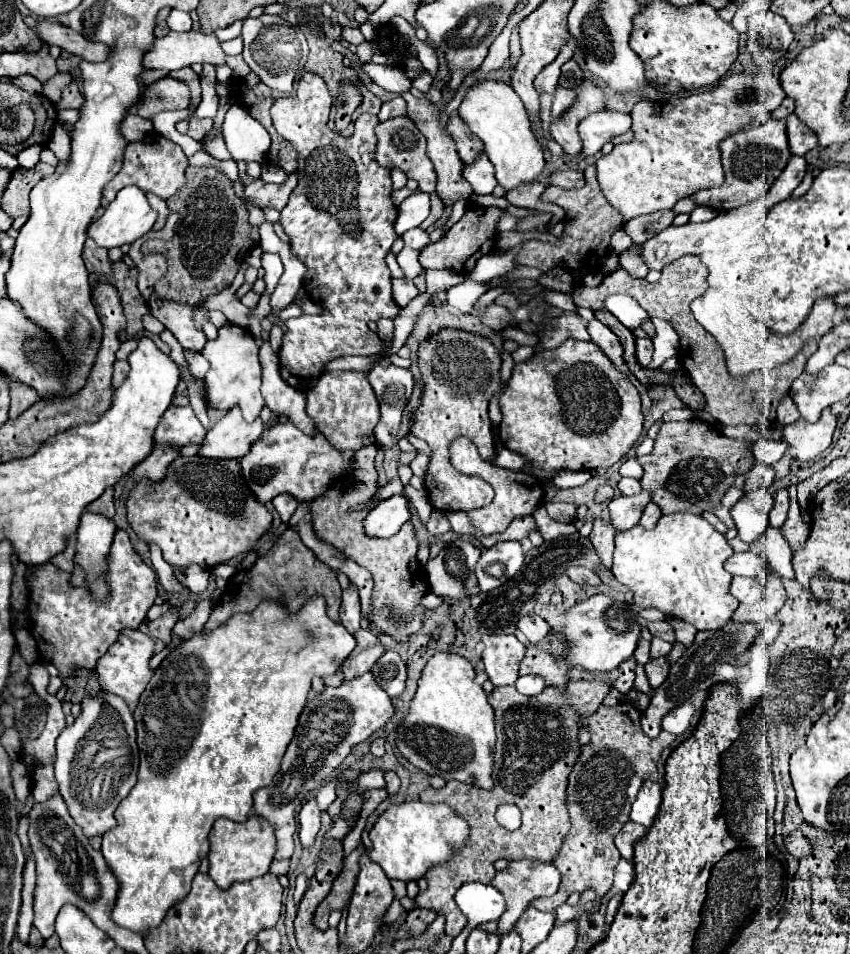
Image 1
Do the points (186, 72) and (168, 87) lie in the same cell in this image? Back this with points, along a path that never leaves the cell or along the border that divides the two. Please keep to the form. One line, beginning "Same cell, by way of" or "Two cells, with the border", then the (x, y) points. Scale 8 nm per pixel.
Two cells, with the border (168, 76), (172, 78), (177, 78), (178, 80), (183, 80), (189, 86), (191, 92), (190, 106)

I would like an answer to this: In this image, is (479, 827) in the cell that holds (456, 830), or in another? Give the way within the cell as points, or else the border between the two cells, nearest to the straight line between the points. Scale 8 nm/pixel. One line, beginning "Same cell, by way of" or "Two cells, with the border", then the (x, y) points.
Two cells, with the border (428, 803), (447, 804), (459, 817), (466, 820), (469, 826), (469, 834), (467, 835), (464, 847), (439, 866)

